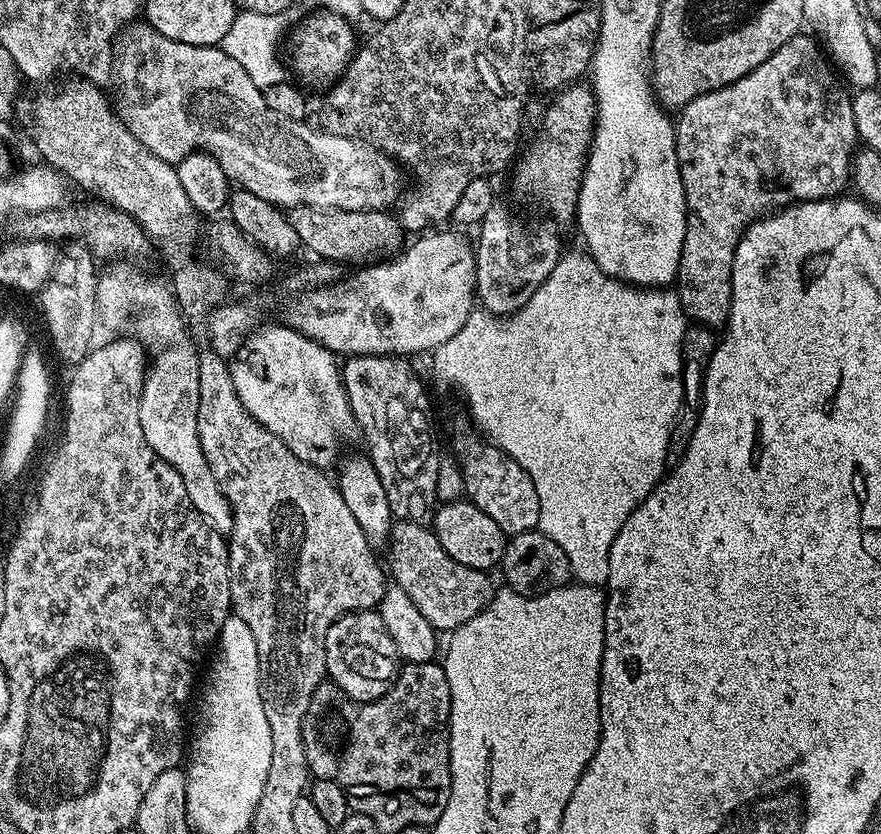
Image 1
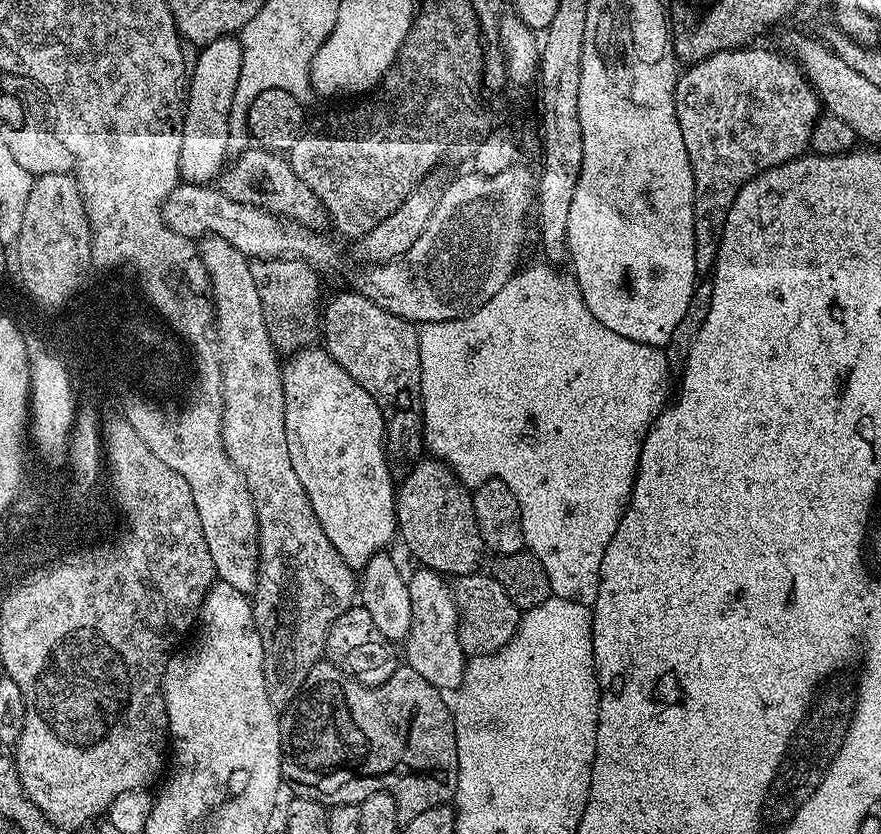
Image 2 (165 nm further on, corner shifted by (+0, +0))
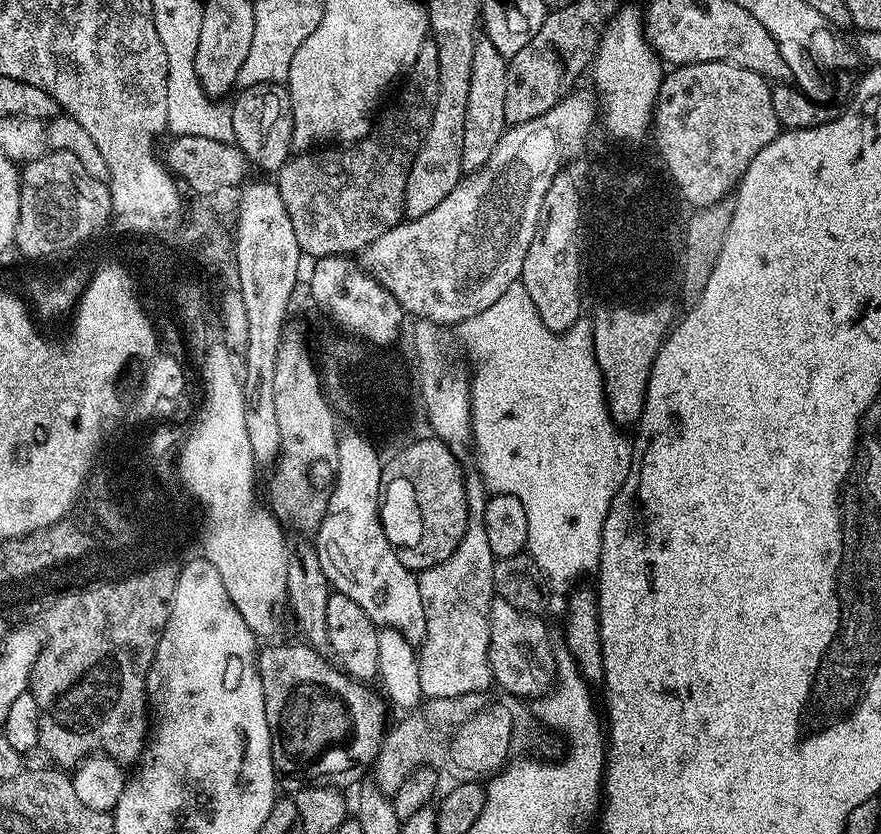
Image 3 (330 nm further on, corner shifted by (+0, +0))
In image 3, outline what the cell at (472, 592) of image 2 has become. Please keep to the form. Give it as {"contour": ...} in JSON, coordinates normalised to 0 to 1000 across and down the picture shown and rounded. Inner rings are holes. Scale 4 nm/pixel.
{"contour":[[[563,717],[556,727],[556,770],[554,771],[554,793],[558,805],[558,814],[564,821],[569,820],[575,833],[587,837],[612,837],[628,824],[631,813],[631,782],[627,777],[627,767],[622,764],[622,753],[613,745],[612,737],[594,734],[579,722]]]}

